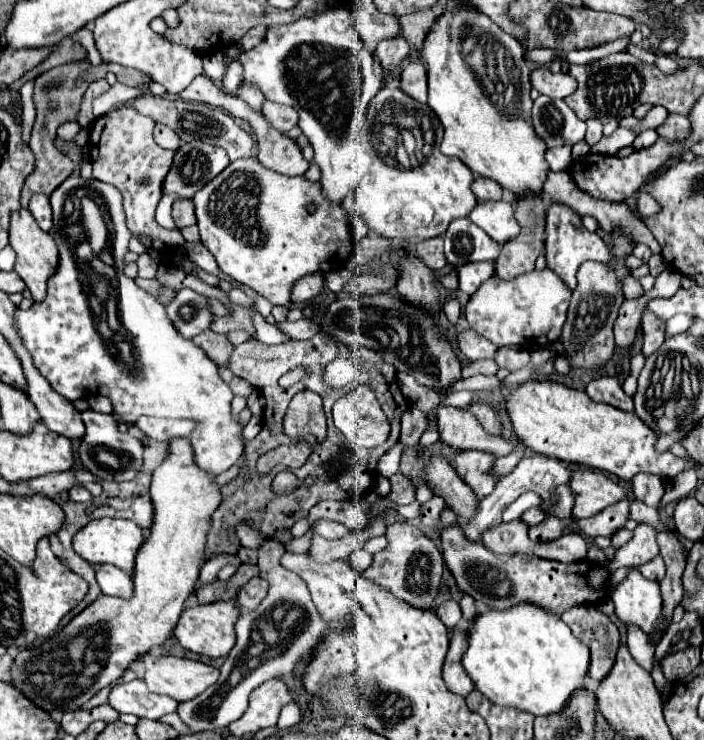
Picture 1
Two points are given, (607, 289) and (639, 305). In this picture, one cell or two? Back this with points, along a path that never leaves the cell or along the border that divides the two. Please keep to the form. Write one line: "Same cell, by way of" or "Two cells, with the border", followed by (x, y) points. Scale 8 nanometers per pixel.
Two cells, with the border (617, 349), (614, 340), (614, 322), (618, 317), (618, 312), (621, 308), (621, 305), (626, 300)

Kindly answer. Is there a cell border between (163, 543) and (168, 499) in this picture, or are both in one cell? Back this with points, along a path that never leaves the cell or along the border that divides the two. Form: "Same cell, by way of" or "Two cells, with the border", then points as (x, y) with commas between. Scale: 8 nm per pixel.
Same cell, by way of (163, 521)

